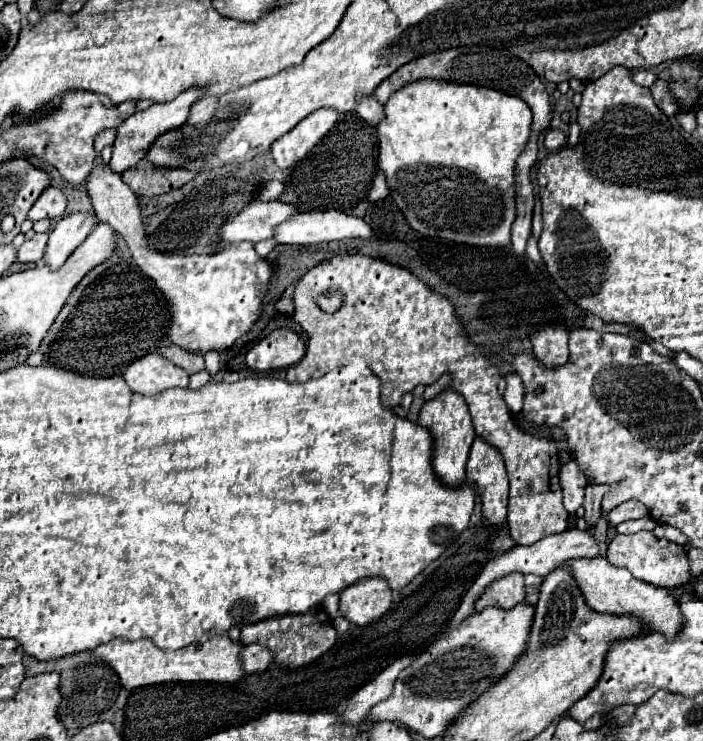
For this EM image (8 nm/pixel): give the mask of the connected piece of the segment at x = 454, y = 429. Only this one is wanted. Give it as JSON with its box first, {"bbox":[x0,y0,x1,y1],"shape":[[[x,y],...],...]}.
{"bbox":[418,389,476,487],"shape":[[[452,389],[442,391],[438,397],[424,403],[418,423],[422,427],[426,427],[432,435],[432,443],[434,443],[432,469],[438,475],[440,483],[444,483],[446,487],[460,487],[466,481],[466,461],[468,461],[470,447],[476,439],[470,411],[468,411],[464,397]]]}

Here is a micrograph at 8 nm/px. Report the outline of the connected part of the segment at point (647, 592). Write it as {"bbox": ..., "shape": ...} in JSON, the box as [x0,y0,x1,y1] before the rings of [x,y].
{"bbox":[560,557,682,639],"shape":[[[594,557],[594,559],[570,559],[564,561],[560,567],[568,569],[572,577],[576,579],[582,597],[590,609],[598,613],[610,613],[610,615],[634,615],[646,623],[650,631],[662,633],[666,639],[676,637],[682,615],[680,605],[672,599],[668,589],[660,589],[654,585],[648,585],[646,581],[638,581],[632,577],[632,573],[624,567],[614,567],[608,563],[606,557]]]}

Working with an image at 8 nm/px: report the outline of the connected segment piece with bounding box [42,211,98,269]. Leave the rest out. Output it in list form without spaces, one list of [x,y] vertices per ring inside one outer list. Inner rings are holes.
[[[92,211],[86,213],[74,213],[74,215],[64,215],[54,231],[50,233],[48,247],[44,253],[44,263],[50,265],[52,269],[58,269],[66,257],[88,237],[88,233],[96,225],[96,215]]]

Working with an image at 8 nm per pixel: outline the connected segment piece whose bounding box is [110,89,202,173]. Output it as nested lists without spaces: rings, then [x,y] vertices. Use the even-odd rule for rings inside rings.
[[[188,89],[182,91],[174,101],[168,103],[154,103],[150,105],[146,111],[136,111],[132,117],[128,117],[120,127],[118,127],[118,135],[114,141],[114,153],[112,153],[112,161],[110,161],[110,169],[114,169],[116,173],[124,173],[126,169],[134,167],[138,161],[142,161],[146,157],[146,149],[150,149],[150,145],[166,131],[184,125],[186,117],[190,113],[190,105],[198,101],[198,97],[202,95],[202,89]]]

